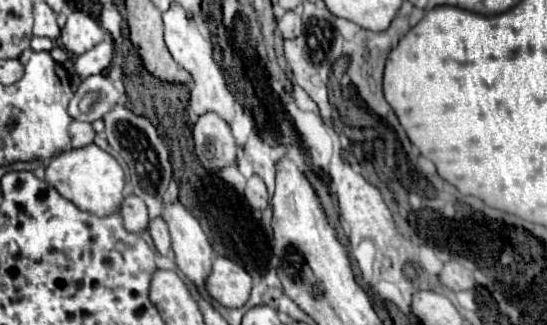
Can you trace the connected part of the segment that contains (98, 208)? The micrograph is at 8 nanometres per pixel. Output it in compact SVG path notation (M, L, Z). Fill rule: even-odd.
M88 144L84 148L72 148L68 152L54 156L46 168L46 184L56 188L58 194L70 200L76 208L96 216L106 216L116 212L124 198L122 166L114 160L114 156L100 150L96 144Z

